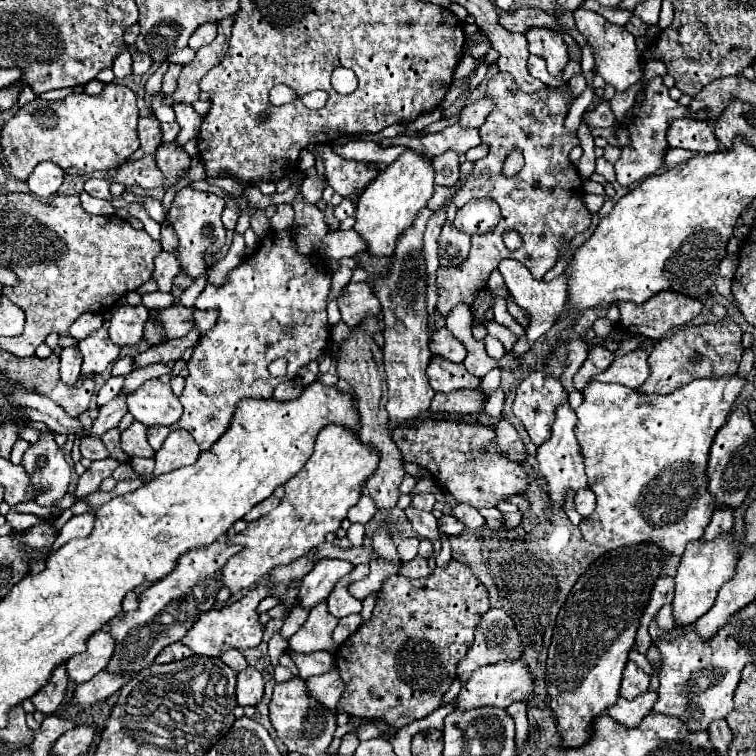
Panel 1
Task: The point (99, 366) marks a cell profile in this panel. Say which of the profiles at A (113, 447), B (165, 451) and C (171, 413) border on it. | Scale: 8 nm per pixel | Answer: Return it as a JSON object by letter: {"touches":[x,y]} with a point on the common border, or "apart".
{"A":"apart","B":"apart","C":"apart"}

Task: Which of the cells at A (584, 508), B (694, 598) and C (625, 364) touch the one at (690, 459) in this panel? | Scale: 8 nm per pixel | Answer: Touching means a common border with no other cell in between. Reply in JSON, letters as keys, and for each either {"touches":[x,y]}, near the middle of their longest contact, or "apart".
{"A":{"touches":[595,501]},"B":{"touches":[687,543]},"C":{"touches":[615,383]}}

